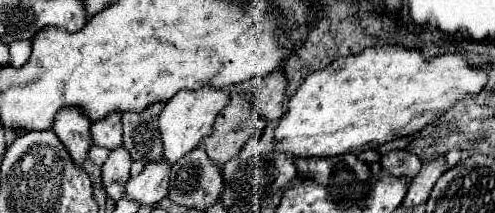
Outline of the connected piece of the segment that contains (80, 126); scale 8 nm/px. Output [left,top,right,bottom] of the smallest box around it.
[52,108,92,168]

